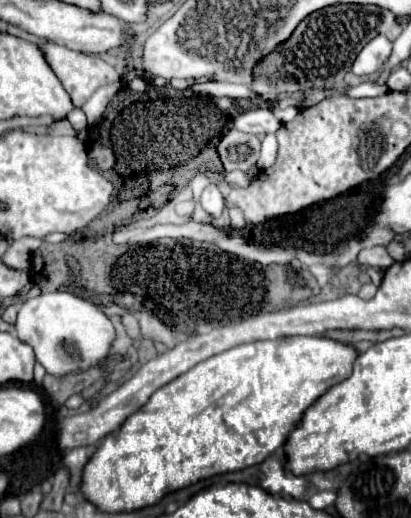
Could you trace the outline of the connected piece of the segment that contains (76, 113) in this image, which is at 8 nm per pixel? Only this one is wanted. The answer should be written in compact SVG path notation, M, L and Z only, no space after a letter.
M79 108L73 109L73 111L71 111L71 113L69 113L67 116L67 119L70 121L76 133L87 127L86 116L84 112Z

